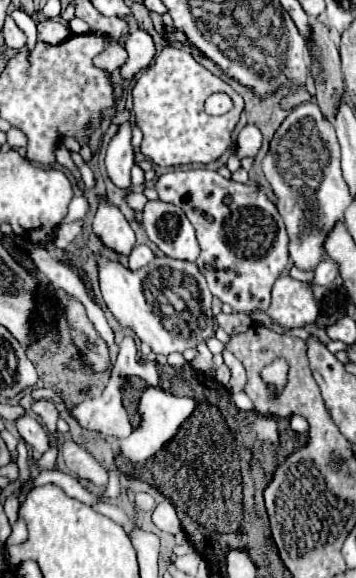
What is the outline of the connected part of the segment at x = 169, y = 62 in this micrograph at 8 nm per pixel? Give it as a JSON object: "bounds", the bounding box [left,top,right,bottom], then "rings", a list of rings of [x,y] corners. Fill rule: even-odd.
{"bounds":[132,47,244,167],"rings":[[[164,47],[154,57],[150,67],[136,79],[132,97],[132,113],[144,133],[140,151],[146,159],[160,167],[210,163],[218,159],[232,145],[232,131],[244,109],[242,97],[228,83],[212,75],[188,51],[176,47]],[[216,91],[222,91],[232,99],[232,113],[218,117],[204,113],[204,101]]]}

